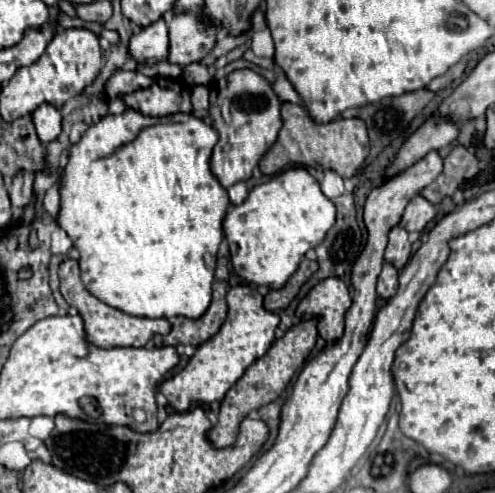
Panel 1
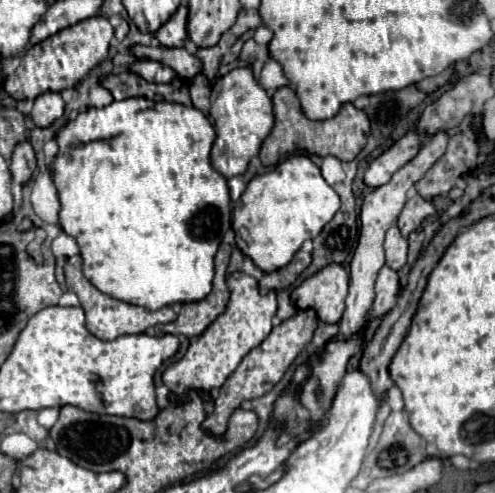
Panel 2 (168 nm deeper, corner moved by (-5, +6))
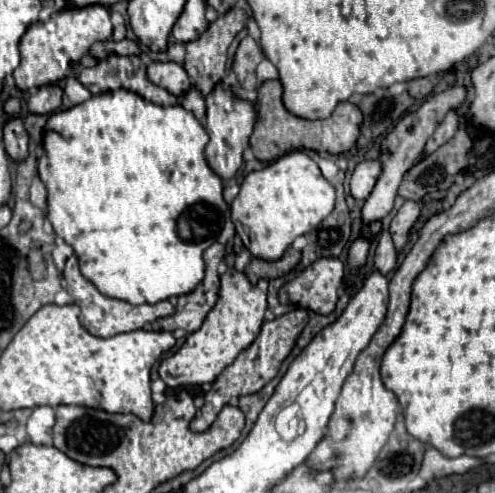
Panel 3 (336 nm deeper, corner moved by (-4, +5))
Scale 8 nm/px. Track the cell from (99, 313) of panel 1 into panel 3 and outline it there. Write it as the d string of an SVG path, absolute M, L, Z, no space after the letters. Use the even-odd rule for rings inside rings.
M74 255L66 261L64 279L66 279L66 291L72 295L72 303L80 307L82 327L96 337L112 337L112 335L118 335L118 333L142 329L146 323L152 323L152 321L166 317L166 315L172 315L175 311L175 306L170 301L160 301L160 303L154 303L154 305L148 305L148 303L132 305L128 301L120 301L120 299L112 299L112 297L102 295L86 277L82 277L82 273L78 269L78 259Z

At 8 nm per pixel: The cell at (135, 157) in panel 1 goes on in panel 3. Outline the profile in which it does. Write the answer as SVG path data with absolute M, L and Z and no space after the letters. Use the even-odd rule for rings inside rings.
M126 89L92 95L88 101L64 111L56 111L48 117L46 131L44 131L44 155L38 159L38 175L48 193L46 217L52 223L54 233L74 249L80 261L80 271L88 281L92 281L100 289L100 293L104 293L106 297L128 301L132 305L142 305L142 303L154 305L164 299L190 293L202 281L204 277L202 253L204 249L208 249L208 245L212 245L218 239L228 215L228 205L222 199L222 179L208 167L204 159L206 143L208 143L208 133L190 111L186 111L180 105L172 105L172 107L154 105L150 101L144 101L142 97L136 97L136 93L128 93Z

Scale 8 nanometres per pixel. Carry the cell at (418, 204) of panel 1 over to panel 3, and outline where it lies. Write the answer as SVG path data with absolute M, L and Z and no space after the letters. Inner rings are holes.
M406 201L394 215L388 231L392 235L392 241L394 241L394 247L398 253L404 249L404 245L408 241L408 231L414 225L414 221L418 219L418 215L420 215L420 205L416 201Z

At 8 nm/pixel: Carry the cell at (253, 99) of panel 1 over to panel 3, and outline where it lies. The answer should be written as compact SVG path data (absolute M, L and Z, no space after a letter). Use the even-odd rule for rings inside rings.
M226 83L216 85L216 89L206 97L206 109L208 109L208 145L206 145L206 161L210 169L220 179L230 179L242 165L242 151L248 147L248 139L254 129L256 121L256 107L244 99L236 99Z

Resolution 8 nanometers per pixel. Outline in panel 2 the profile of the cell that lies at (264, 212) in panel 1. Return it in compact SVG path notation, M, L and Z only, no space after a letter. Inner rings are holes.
M303 154L289 156L275 170L255 176L233 208L237 248L265 274L287 266L305 240L313 240L339 210L337 192L323 180L321 170Z

